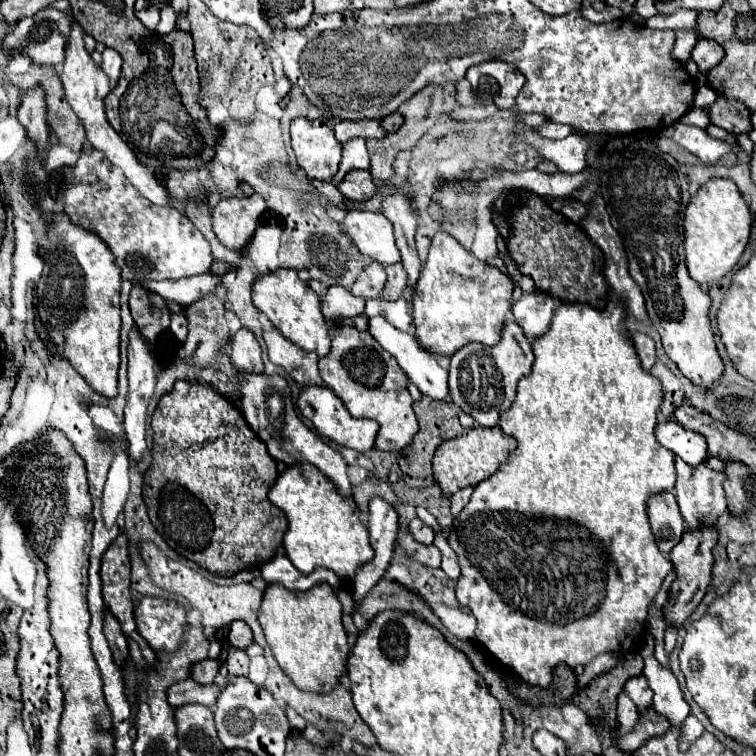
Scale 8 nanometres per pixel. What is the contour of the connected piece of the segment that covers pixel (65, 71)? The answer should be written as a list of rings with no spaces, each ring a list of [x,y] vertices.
[[[76,21],[70,23],[70,35],[68,35],[68,41],[66,41],[66,47],[64,47],[64,67],[62,67],[62,73],[60,73],[60,79],[62,79],[62,85],[64,85],[64,93],[66,93],[66,101],[70,103],[70,107],[74,109],[74,113],[80,117],[84,129],[86,129],[86,137],[90,141],[90,145],[98,151],[102,151],[108,161],[116,167],[120,167],[126,175],[126,179],[152,203],[156,205],[170,205],[168,203],[168,191],[166,187],[162,187],[156,177],[154,177],[154,171],[140,165],[140,161],[136,159],[134,151],[128,147],[128,143],[124,143],[120,139],[120,135],[108,125],[108,119],[104,115],[104,97],[110,93],[110,83],[108,83],[108,77],[100,71],[100,67],[94,63],[94,59],[90,57],[90,53],[86,51],[84,47],[84,41],[82,41],[82,29]]]

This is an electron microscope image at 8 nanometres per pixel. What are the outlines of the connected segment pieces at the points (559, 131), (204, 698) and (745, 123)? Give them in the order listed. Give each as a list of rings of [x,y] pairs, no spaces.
[[[547,121],[540,127],[537,127],[537,130],[541,136],[552,140],[562,139],[569,134],[574,135],[574,127],[554,123],[552,121]]]
[[[192,679],[178,681],[168,687],[166,697],[168,703],[176,709],[186,703],[200,703],[200,705],[214,705],[216,695],[220,693],[220,683],[214,683],[212,687],[198,687],[198,683],[192,683]]]
[[[718,97],[710,107],[708,107],[708,117],[712,125],[718,125],[726,129],[728,133],[748,133],[752,129],[750,125],[750,111],[736,103],[734,99],[724,99]]]

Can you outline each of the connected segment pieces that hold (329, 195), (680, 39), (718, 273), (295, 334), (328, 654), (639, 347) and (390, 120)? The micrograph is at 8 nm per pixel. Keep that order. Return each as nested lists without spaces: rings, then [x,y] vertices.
[[[316,179],[311,180],[311,183],[318,190],[318,192],[326,198],[327,202],[331,206],[335,206],[345,212],[348,211],[348,208],[345,206],[344,203],[344,196],[332,183],[318,181]]]
[[[682,29],[674,31],[674,33],[676,33],[676,41],[674,41],[674,49],[672,49],[672,59],[676,59],[678,63],[686,63],[688,53],[692,51],[698,37],[692,31],[682,31]]]
[[[712,179],[708,185],[700,187],[684,213],[684,251],[690,277],[702,287],[720,283],[720,279],[738,263],[750,237],[750,225],[752,217],[748,205],[730,179]]]
[[[274,269],[260,275],[252,285],[252,303],[294,345],[304,351],[316,351],[320,357],[330,351],[330,331],[328,321],[320,311],[320,297],[298,277],[296,269]]]
[[[272,585],[264,591],[258,621],[280,669],[300,691],[330,693],[346,671],[350,647],[342,627],[342,605],[328,585],[316,585],[304,593]]]
[[[630,333],[630,341],[636,347],[636,353],[638,353],[638,359],[642,363],[642,369],[650,371],[650,367],[656,363],[654,341],[644,333]]]
[[[392,113],[392,115],[388,115],[388,117],[384,117],[384,119],[380,121],[380,127],[382,127],[386,133],[392,133],[392,131],[398,131],[398,129],[400,129],[402,121],[404,121],[404,117],[402,117],[400,113]]]

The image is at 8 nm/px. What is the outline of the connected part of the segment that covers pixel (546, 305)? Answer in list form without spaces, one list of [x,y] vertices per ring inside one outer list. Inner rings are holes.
[[[524,293],[520,301],[512,305],[514,321],[522,327],[524,335],[532,341],[540,339],[544,331],[550,329],[552,315],[554,315],[556,299],[544,293]]]

